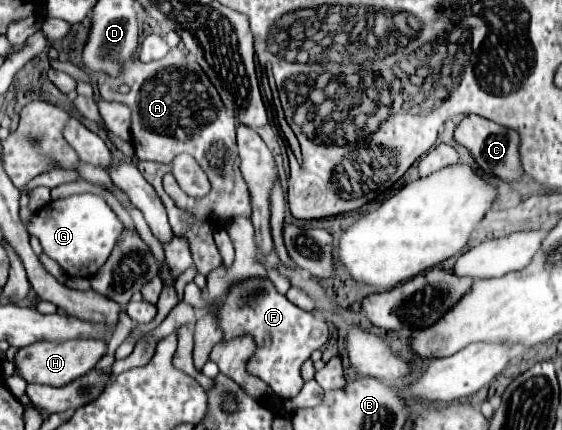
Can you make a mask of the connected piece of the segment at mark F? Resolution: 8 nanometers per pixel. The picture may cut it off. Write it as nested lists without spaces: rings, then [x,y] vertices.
[[[249,279],[235,285],[223,299],[217,309],[223,329],[223,339],[233,339],[239,335],[253,335],[257,341],[257,351],[247,363],[247,371],[263,379],[279,399],[295,397],[301,387],[301,365],[309,359],[315,349],[323,349],[329,339],[329,327],[323,317],[299,309],[285,295],[279,295],[269,279]]]

